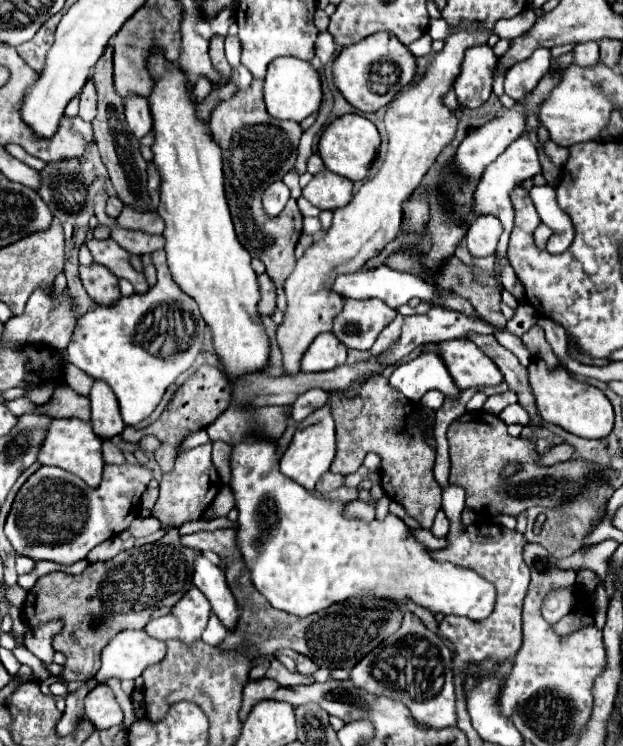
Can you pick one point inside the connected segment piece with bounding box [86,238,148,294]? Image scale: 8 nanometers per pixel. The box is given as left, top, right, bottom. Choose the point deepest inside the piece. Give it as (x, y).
(107, 252)

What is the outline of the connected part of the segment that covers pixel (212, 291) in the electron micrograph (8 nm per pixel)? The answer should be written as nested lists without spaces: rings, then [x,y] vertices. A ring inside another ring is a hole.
[[[152,46],[148,54],[148,72],[154,80],[152,92],[148,96],[150,112],[152,112],[152,132],[154,132],[154,166],[160,176],[160,206],[158,214],[162,216],[166,228],[166,256],[168,266],[172,272],[172,278],[180,288],[192,296],[202,312],[202,318],[212,330],[212,340],[216,354],[226,364],[226,374],[230,378],[254,372],[266,366],[268,362],[268,336],[260,324],[260,314],[256,310],[258,304],[258,284],[256,284],[256,272],[250,266],[250,254],[246,248],[238,242],[234,234],[234,224],[230,216],[230,208],[224,194],[224,172],[222,172],[222,152],[220,146],[212,140],[212,134],[208,132],[208,124],[198,118],[198,102],[194,100],[192,86],[188,84],[186,74],[176,62],[166,60],[164,52],[160,52],[160,46]]]

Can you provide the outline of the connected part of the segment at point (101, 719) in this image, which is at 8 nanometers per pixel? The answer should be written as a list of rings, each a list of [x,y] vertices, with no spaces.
[[[98,684],[92,692],[88,692],[84,704],[86,704],[84,708],[86,718],[98,730],[106,730],[122,724],[122,708],[108,684]]]

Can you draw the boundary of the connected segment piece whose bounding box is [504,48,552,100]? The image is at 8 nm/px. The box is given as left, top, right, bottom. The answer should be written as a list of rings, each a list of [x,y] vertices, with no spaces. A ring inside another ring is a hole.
[[[538,48],[530,58],[516,62],[504,76],[504,92],[514,100],[524,100],[550,70],[550,50]]]

